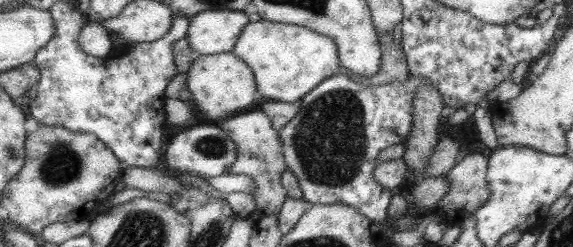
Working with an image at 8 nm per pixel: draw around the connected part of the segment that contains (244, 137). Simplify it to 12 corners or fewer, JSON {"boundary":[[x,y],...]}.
{"boundary":[[260,110],[221,121],[236,144],[231,174],[252,180],[251,220],[287,197],[282,142]]}

